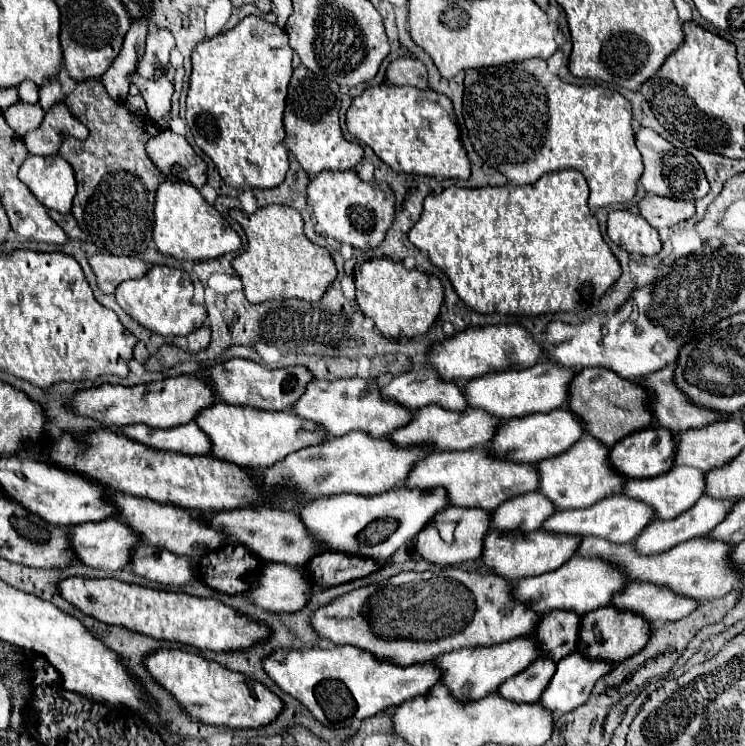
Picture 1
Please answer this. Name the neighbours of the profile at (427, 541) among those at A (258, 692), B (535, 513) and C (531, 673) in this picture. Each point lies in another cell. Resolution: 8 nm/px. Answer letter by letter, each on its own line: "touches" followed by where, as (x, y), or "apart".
A: apart
B: touches (490, 520)
C: apart

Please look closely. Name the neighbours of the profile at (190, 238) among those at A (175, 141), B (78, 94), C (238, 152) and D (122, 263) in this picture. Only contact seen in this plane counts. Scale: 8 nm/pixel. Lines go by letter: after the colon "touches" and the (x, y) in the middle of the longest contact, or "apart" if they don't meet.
A: touches (184, 181)
B: touches (154, 212)
C: apart
D: apart

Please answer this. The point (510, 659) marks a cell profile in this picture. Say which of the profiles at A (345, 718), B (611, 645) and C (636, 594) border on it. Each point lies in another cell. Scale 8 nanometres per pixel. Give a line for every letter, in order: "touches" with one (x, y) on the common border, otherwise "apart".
A: touches (441, 669)
B: apart
C: apart

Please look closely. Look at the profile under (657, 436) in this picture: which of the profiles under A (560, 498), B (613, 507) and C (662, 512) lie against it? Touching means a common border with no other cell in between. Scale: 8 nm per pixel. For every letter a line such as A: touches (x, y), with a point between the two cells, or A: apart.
A: touches (613, 466)
B: apart
C: touches (651, 477)

